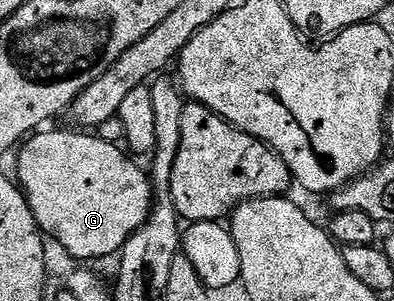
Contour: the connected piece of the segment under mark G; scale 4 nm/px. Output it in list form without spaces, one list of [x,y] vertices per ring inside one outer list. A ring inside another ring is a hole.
[[[47,131],[36,132],[18,150],[20,153],[17,184],[23,190],[23,196],[33,211],[35,222],[50,240],[52,237],[69,256],[76,257],[79,261],[91,261],[94,257],[114,258],[131,238],[131,234],[143,226],[151,213],[153,190],[148,174],[144,170],[142,173],[118,144],[105,142],[90,132],[43,132]]]

